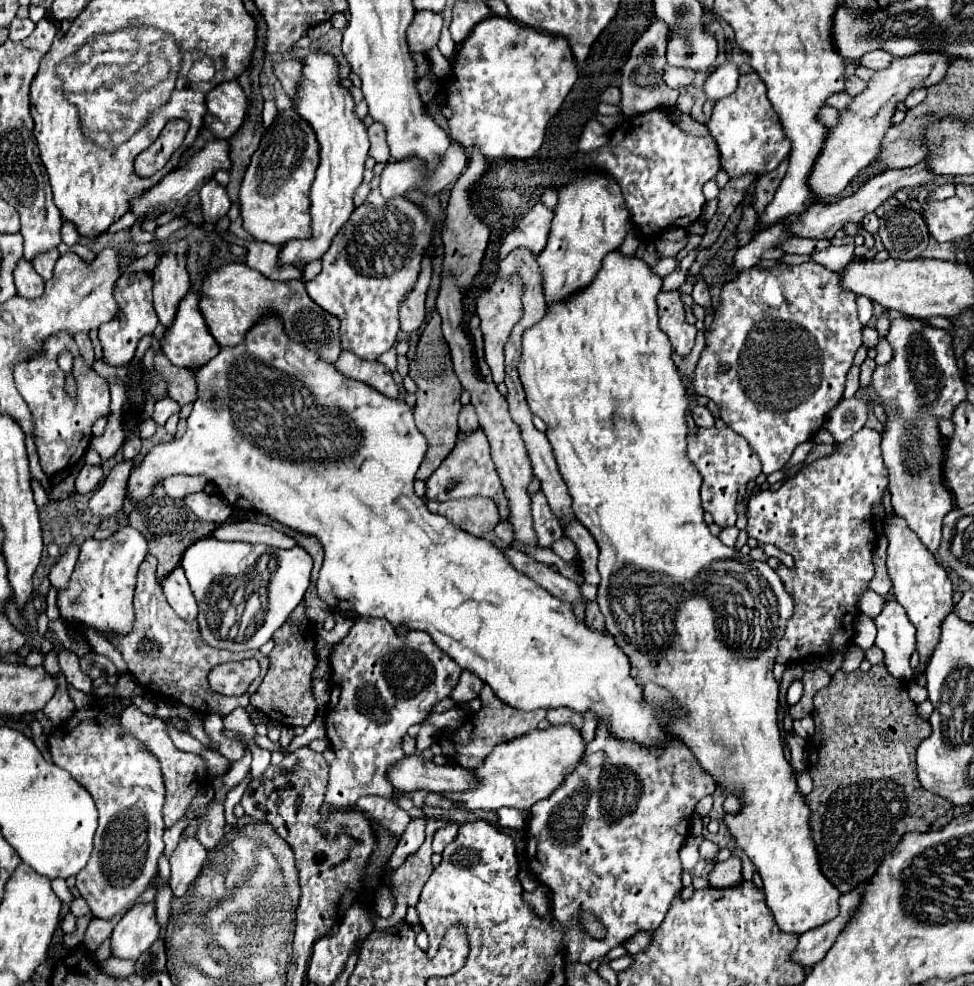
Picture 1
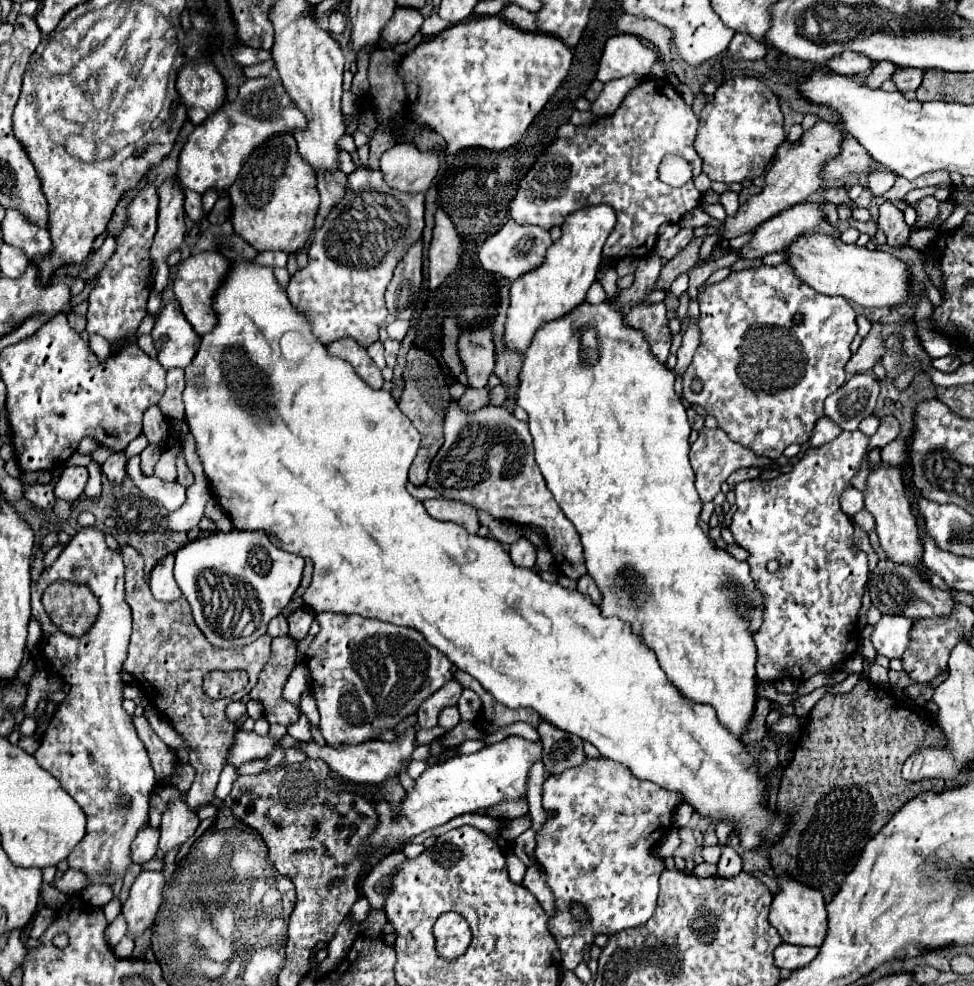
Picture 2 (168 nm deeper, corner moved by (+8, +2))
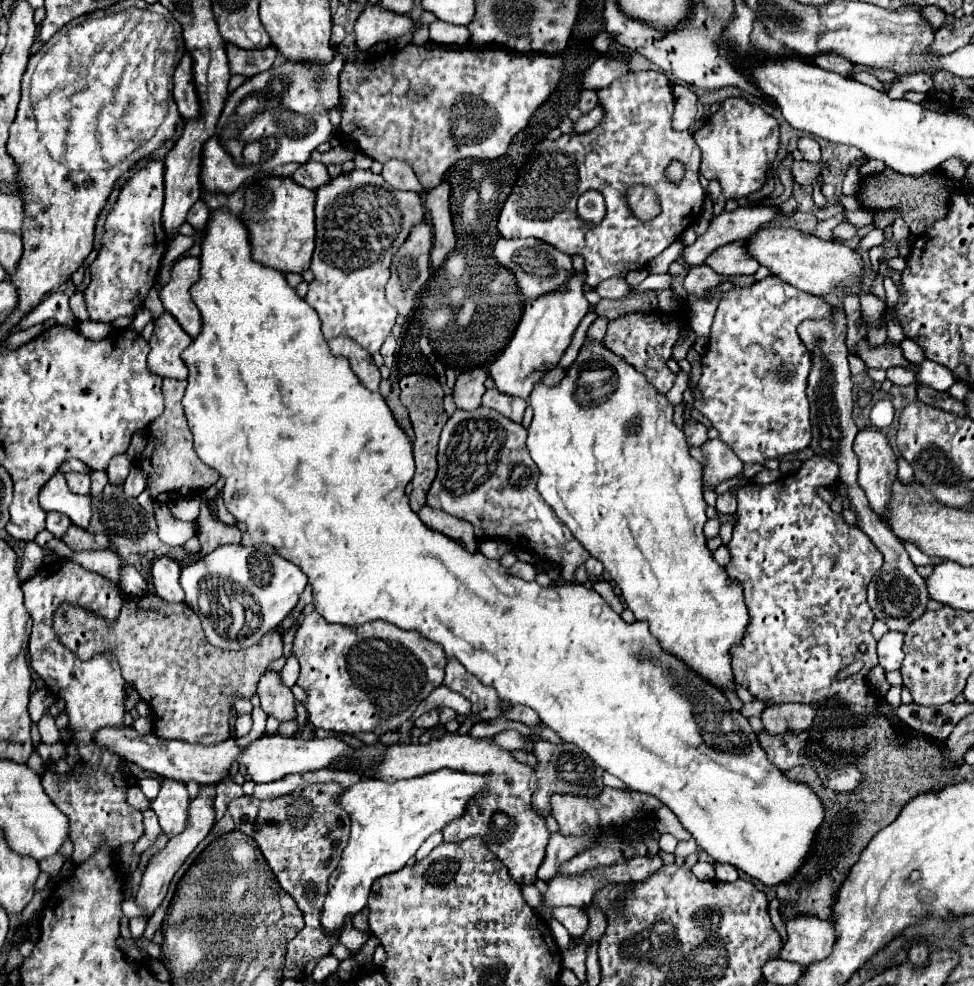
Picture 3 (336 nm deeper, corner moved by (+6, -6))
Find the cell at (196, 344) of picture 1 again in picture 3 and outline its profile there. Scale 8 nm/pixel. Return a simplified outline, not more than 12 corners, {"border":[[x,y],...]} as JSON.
{"border":[[169,312],[155,322],[147,368],[185,380],[181,352],[193,342]]}

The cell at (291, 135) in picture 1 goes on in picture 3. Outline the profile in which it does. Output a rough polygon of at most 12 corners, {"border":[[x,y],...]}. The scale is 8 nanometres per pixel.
{"border":[[293,178],[249,184],[253,258],[301,274],[315,248],[315,192]]}

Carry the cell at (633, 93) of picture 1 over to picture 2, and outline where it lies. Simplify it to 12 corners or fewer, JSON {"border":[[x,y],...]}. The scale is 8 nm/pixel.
{"border":[[645,76],[607,82],[591,112],[611,116]]}

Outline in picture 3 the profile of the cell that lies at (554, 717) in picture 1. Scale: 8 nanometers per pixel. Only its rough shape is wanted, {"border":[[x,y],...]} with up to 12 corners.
{"border":[[535,742],[539,788],[533,808],[551,796],[597,796],[599,768],[575,744]]}

